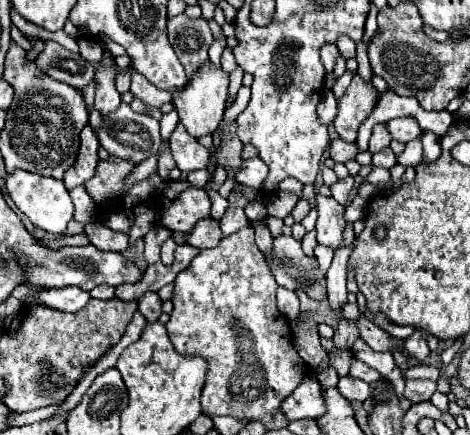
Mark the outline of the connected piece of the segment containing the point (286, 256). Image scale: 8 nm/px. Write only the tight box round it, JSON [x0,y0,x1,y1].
[267,236,325,298]

